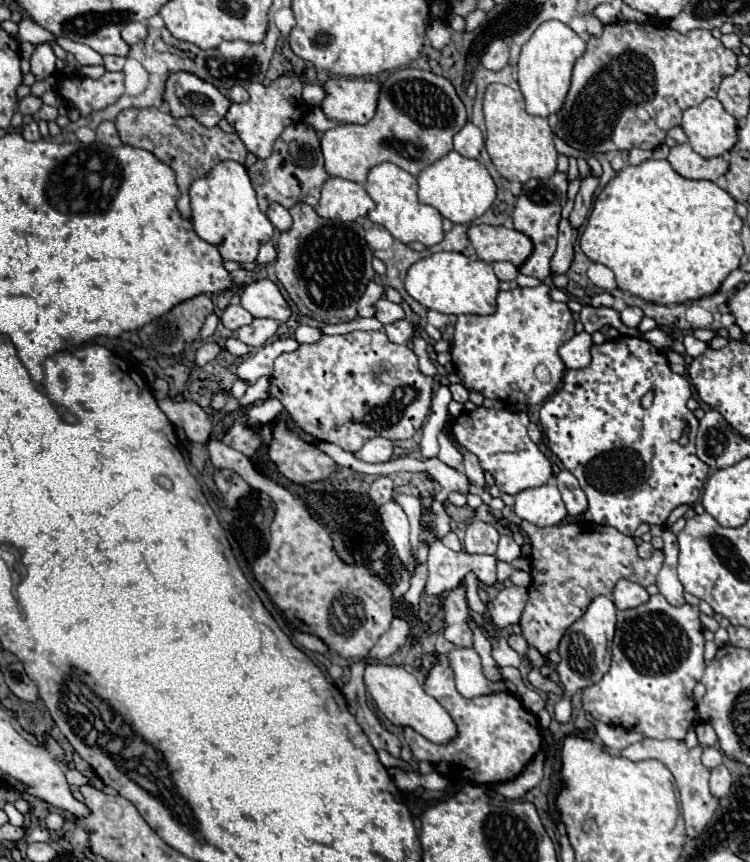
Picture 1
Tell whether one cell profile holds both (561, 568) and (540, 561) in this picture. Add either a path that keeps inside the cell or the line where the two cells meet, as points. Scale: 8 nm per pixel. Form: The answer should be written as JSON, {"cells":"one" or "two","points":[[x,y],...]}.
{"cells":"one","points":[[552,564]]}

